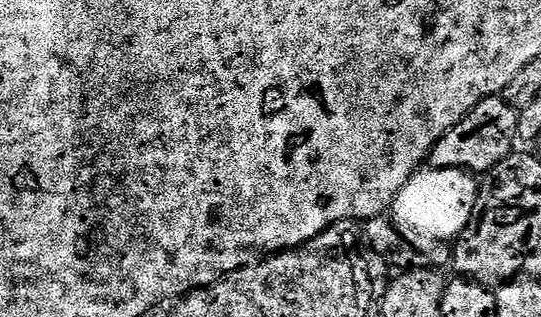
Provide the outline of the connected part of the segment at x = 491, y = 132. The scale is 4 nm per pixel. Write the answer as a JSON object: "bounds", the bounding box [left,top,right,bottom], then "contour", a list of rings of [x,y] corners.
{"bounds":[427,95,518,175],"contour":[[[499,95],[488,97],[482,103],[477,104],[467,116],[459,123],[444,133],[443,138],[435,145],[432,153],[427,158],[428,168],[431,169],[467,169],[474,175],[485,175],[496,167],[501,160],[506,159],[514,150],[517,143],[518,110],[513,109]]]}

